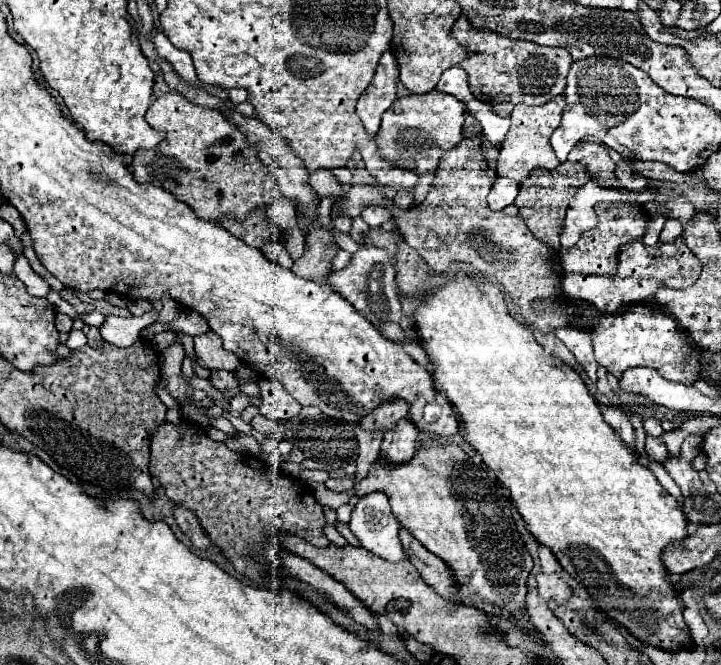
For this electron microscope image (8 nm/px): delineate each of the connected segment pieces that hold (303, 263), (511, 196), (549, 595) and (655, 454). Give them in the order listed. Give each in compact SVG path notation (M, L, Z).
M309 227L309 235L307 235L307 247L303 257L299 257L291 271L299 277L317 281L317 283L325 283L327 273L331 271L331 259L335 257L335 253L339 251L331 231L327 231L325 227Z
M497 177L491 191L489 191L489 195L487 195L489 207L493 211L501 211L501 209L505 209L507 205L511 205L515 201L517 193L519 193L519 183L517 181Z
M539 573L539 575L535 575L535 581L537 581L539 597L543 601L553 601L557 605L565 605L571 599L571 595L573 595L571 587L557 575Z
M647 437L647 441L645 441L645 453L647 453L653 461L657 461L657 463L665 463L665 461L669 459L665 441L663 441L663 439L655 439L655 437Z

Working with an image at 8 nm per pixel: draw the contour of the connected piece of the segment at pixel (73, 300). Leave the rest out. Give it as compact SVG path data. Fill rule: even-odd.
M67 287L63 289L61 297L63 297L65 301L69 301L71 307L73 307L79 315L85 315L85 313L91 313L91 311L93 311L93 305L91 305L91 303L83 303L83 301L77 297L77 293L71 293L71 289L67 289Z

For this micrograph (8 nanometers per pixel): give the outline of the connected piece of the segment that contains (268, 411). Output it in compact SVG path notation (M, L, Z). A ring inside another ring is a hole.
M265 377L259 379L259 389L261 389L261 413L265 417L269 417L271 421L283 421L283 419L291 419L295 417L303 407L291 397L287 395L287 391L275 383L275 381L267 381Z

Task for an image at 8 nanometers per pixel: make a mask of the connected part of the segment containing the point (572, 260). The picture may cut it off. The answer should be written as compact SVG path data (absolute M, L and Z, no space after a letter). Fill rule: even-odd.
M599 203L595 207L595 213L599 217L597 229L585 231L573 247L561 249L561 261L565 271L575 271L585 275L611 275L617 269L619 247L643 237L643 229L647 224L643 207L633 207L629 203Z

